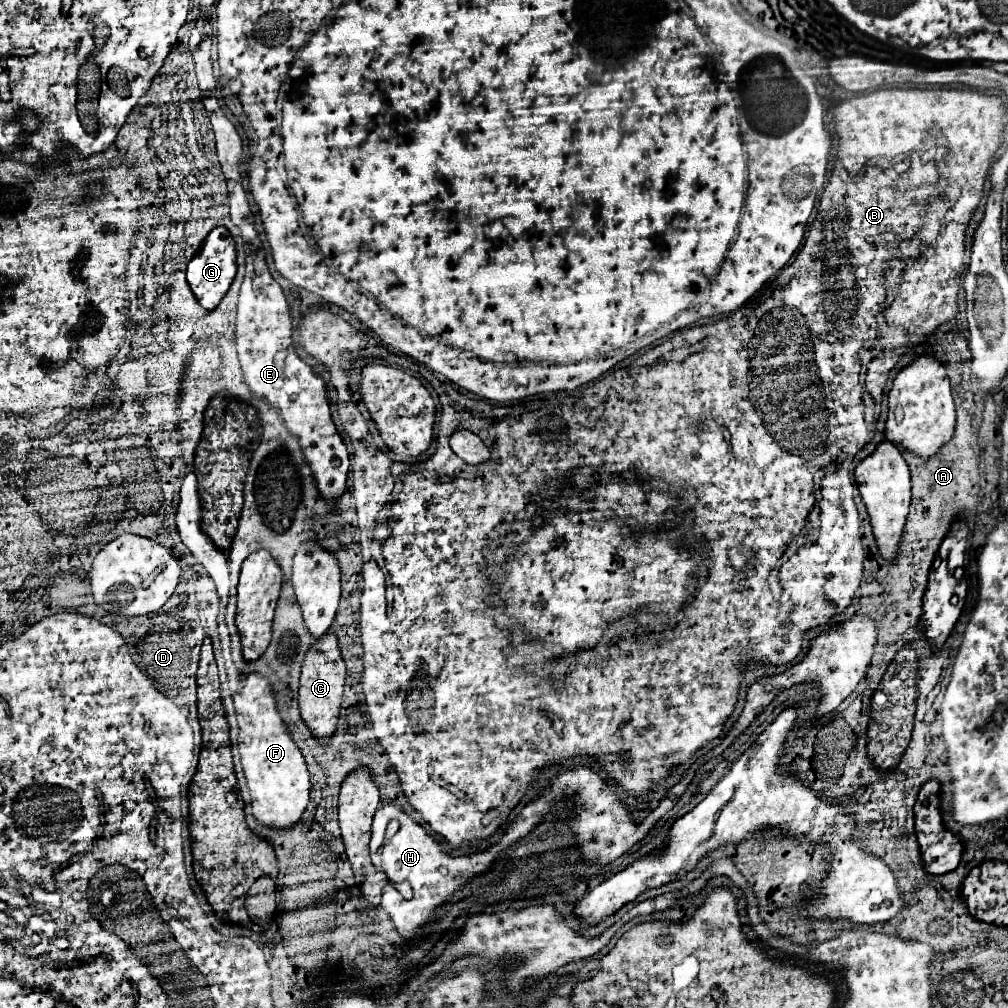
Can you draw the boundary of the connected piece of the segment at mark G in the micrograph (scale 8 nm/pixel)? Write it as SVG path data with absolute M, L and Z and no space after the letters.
M232 236L206 238L198 256L190 260L186 274L198 302L206 310L216 308L236 274L236 244Z

